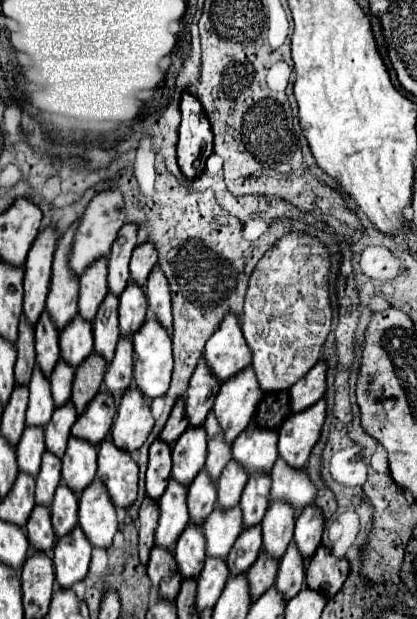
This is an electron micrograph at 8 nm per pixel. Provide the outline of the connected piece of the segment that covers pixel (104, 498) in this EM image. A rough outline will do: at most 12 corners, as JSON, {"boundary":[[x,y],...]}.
{"boundary":[[102,481],[80,495],[78,523],[94,547],[110,547],[116,507]]}

